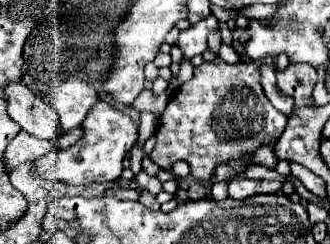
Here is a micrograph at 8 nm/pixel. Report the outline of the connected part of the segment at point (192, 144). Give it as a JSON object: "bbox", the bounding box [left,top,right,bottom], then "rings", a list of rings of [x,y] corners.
{"bbox":[151,57,287,181],"rings":[[[219,57],[211,63],[203,61],[199,67],[193,71],[193,79],[183,83],[169,99],[167,109],[159,117],[159,129],[157,129],[157,143],[155,149],[151,151],[151,159],[161,167],[161,169],[171,169],[171,165],[179,159],[187,161],[191,167],[191,175],[199,181],[211,181],[211,175],[219,163],[225,163],[229,159],[237,159],[243,155],[249,155],[255,151],[259,145],[273,143],[281,137],[287,117],[277,111],[269,99],[263,93],[261,87],[261,65],[273,65],[275,57],[263,57],[261,61],[251,61],[251,63],[225,63]]]}

